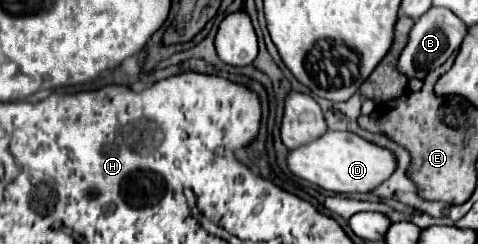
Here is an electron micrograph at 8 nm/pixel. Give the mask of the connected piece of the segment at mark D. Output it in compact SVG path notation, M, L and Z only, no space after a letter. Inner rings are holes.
M326 131L320 139L288 151L286 163L296 177L334 193L368 193L384 183L396 169L396 159L388 149L346 131Z

